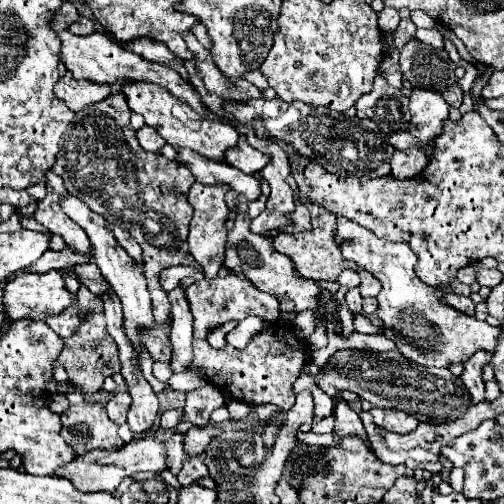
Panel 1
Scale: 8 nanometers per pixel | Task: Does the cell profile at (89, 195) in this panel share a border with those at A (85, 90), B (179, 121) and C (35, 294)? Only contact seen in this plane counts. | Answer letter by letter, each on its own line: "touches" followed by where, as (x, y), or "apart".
A: touches (95, 102)
B: touches (125, 100)
C: apart

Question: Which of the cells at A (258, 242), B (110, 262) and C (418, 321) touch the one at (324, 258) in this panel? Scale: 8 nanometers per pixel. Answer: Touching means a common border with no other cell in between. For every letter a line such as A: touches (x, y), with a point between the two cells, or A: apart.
A: touches (282, 253)
B: apart
C: touches (341, 249)

